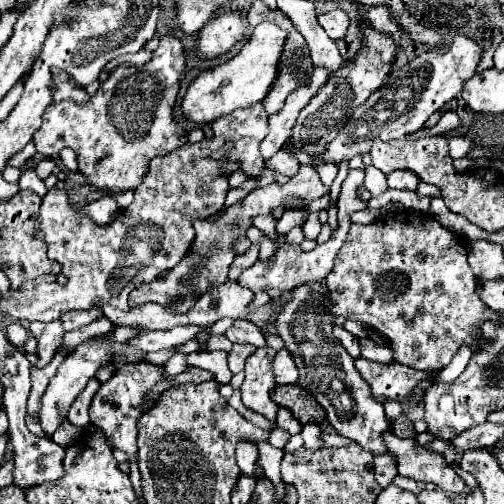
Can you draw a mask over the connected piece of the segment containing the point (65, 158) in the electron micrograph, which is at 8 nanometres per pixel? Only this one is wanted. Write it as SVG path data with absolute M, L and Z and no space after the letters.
M65 148L65 150L61 150L61 154L59 154L59 162L61 162L63 170L77 172L77 158L75 158L75 152L73 152L71 148Z

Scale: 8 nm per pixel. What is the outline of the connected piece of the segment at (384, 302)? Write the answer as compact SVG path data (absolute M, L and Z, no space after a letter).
M395 214L395 216L381 216L379 220L375 220L373 224L367 224L367 226L351 224L351 228L347 232L347 238L345 238L345 244L341 246L341 250L339 250L339 254L335 258L335 266L325 278L325 284L327 284L327 290L329 290L329 298L331 298L329 312L333 316L343 316L347 320L357 320L357 322L367 324L369 328L375 328L387 340L391 350L395 352L395 360L399 360L399 364L405 364L409 368L437 372L437 370L445 368L451 362L451 358L457 354L457 350L461 346L469 346L473 352L477 352L487 342L487 338L481 332L481 324L489 322L493 318L493 312L479 300L479 296L475 292L477 276L473 274L473 270L467 264L467 244L457 234L453 234L447 228L443 228L437 220L433 220L431 214L423 214L423 216L417 216L417 214Z

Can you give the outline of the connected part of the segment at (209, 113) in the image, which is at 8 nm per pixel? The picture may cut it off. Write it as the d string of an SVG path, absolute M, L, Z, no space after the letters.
M263 22L255 28L253 36L245 42L243 50L227 60L225 64L219 64L213 70L203 72L187 90L181 110L183 116L191 118L195 124L205 126L211 124L213 120L217 120L223 114L231 114L237 108L245 108L255 104L257 100L261 102L267 92L271 90L277 74L279 74L279 60L281 60L281 52L287 40L287 32L281 30L279 26L271 24L271 22Z

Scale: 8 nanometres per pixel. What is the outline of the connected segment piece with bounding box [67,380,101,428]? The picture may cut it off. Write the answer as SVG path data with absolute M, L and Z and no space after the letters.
M89 380L85 390L75 398L75 402L71 404L69 408L69 414L67 414L67 420L77 426L77 428L85 428L89 424L89 404L95 396L95 392L99 390L99 382L97 380Z

